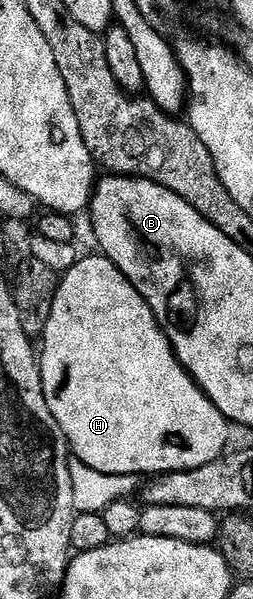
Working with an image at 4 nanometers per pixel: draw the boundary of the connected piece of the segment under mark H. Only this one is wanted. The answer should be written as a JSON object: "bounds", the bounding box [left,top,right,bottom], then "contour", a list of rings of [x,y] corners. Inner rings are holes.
{"bounds":[39,254,231,477],"contour":[[[104,254],[89,255],[78,258],[77,264],[60,276],[57,285],[55,305],[51,309],[51,321],[47,321],[47,329],[43,336],[43,342],[39,347],[39,362],[41,365],[41,380],[43,381],[43,393],[47,401],[47,409],[51,409],[51,417],[59,425],[59,429],[65,435],[65,441],[75,459],[99,473],[109,475],[138,475],[140,477],[156,477],[167,475],[170,471],[190,471],[199,469],[211,461],[221,458],[226,454],[229,443],[229,430],[231,424],[223,413],[212,403],[203,388],[196,383],[193,376],[185,370],[173,349],[173,343],[169,339],[169,332],[155,317],[151,305],[147,305],[145,298],[135,289],[133,282],[119,270],[116,265]]]}

